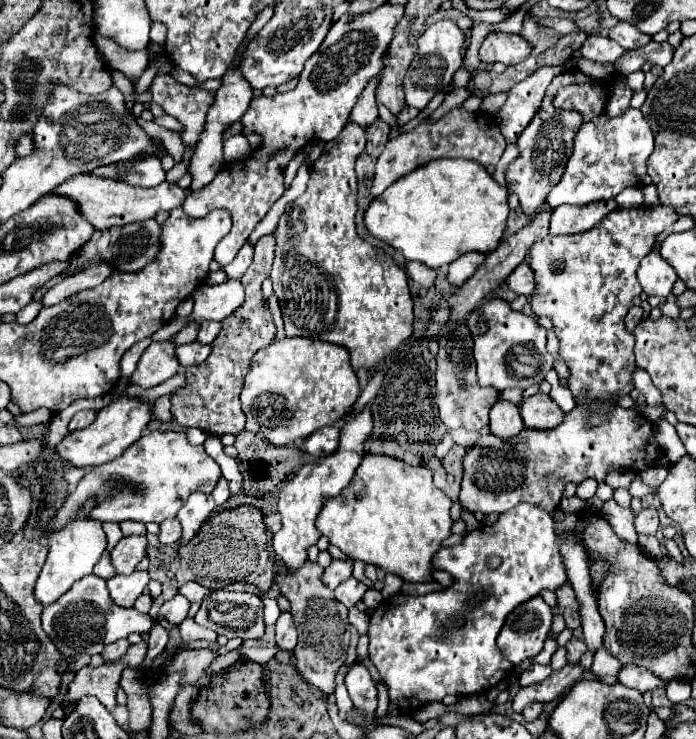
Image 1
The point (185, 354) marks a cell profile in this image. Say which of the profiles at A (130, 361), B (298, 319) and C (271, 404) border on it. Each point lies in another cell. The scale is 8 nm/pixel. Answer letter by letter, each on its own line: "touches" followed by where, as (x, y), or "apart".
A: apart
B: apart
C: apart

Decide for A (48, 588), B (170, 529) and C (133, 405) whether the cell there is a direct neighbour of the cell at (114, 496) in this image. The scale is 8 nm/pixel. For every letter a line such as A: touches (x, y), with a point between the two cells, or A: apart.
A: touches (77, 517)
B: touches (168, 519)
C: touches (119, 455)

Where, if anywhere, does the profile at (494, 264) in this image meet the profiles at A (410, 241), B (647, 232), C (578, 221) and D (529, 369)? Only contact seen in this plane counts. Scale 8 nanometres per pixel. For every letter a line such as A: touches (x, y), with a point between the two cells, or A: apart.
A: touches (496, 246)
B: touches (533, 246)
C: touches (549, 222)
D: touches (476, 306)

